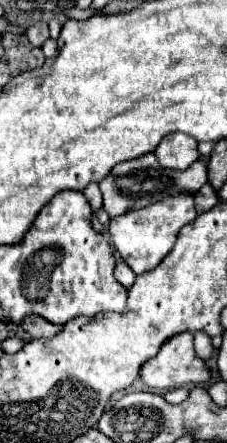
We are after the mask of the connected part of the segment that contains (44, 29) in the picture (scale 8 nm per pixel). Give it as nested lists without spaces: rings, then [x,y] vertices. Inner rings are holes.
[[[42,21],[34,23],[34,25],[26,31],[26,37],[28,37],[28,41],[34,43],[36,47],[42,47],[42,43],[50,37],[50,35],[48,35],[48,25],[42,23]]]

